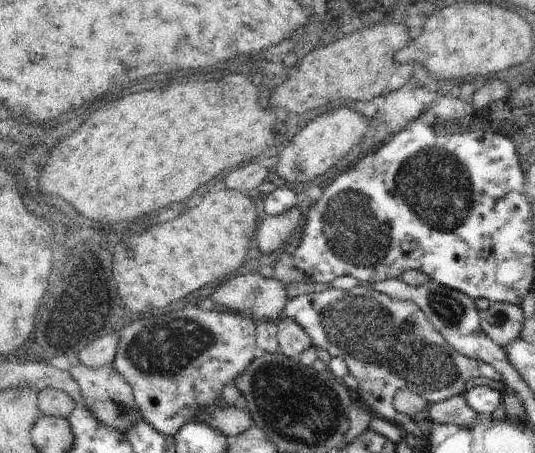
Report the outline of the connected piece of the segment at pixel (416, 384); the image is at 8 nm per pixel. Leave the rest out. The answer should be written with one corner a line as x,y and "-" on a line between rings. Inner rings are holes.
359,286
355,290
329,288
295,296
281,312
279,320
283,318
291,318
307,334
311,348
325,352
329,360
341,358
349,376
359,384
359,394
371,412
375,410
381,420
399,424
405,432
409,432
409,418
393,410
393,396
397,390
423,396
431,406
453,396
463,396
469,380
501,378
491,366
455,354
413,300
389,298
369,286

